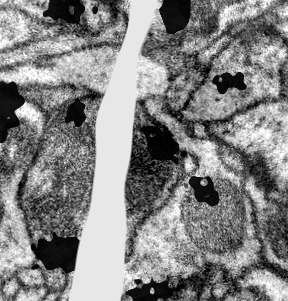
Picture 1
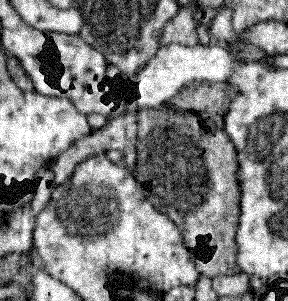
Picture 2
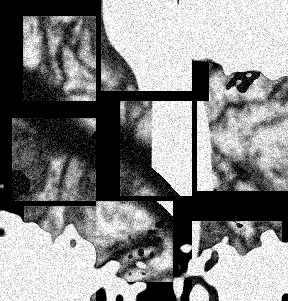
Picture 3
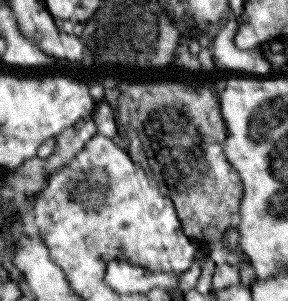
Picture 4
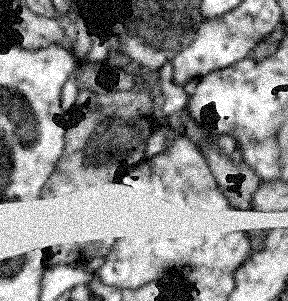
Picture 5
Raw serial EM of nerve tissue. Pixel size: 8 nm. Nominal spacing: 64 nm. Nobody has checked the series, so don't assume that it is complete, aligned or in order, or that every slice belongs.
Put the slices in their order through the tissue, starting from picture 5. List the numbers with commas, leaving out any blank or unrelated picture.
5, 4, 2, 3, 1

